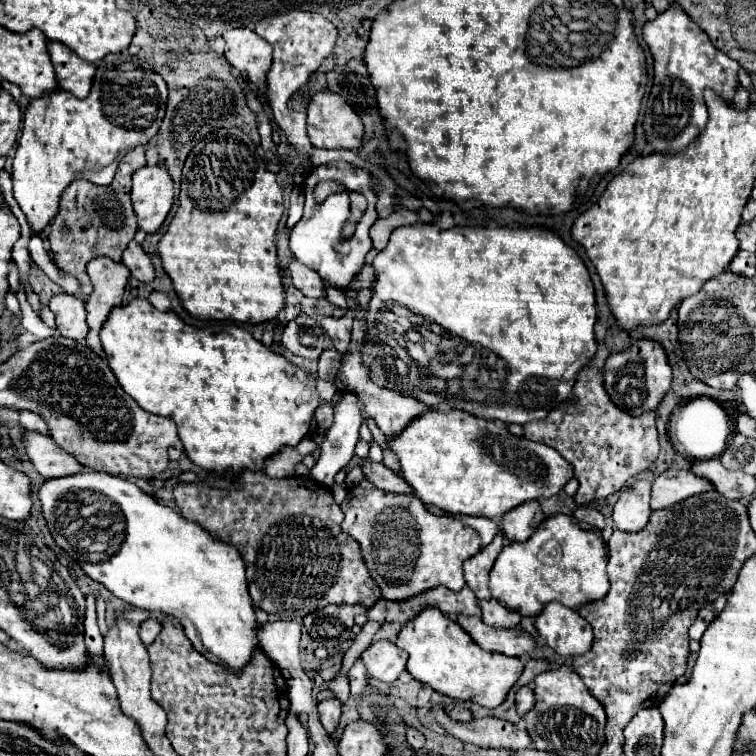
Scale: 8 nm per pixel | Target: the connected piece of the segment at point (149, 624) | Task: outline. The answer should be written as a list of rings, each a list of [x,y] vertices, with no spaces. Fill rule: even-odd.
[[[148,617],[148,619],[140,625],[140,637],[142,637],[142,641],[144,641],[146,645],[150,645],[150,643],[156,639],[156,635],[160,635],[160,631],[162,631],[162,627],[160,627],[160,621],[158,621],[156,617]]]

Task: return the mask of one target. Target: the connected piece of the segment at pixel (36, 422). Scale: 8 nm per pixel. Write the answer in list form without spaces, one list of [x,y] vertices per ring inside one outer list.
[[[20,411],[20,423],[24,429],[34,429],[48,435],[48,425],[40,419],[40,415],[34,415],[34,411]]]

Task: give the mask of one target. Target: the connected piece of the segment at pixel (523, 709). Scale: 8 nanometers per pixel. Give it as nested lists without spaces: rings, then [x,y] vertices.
[[[524,685],[524,687],[520,687],[520,689],[516,691],[516,711],[518,711],[518,715],[528,713],[528,711],[534,707],[534,703],[536,703],[536,699],[534,699],[532,687]]]

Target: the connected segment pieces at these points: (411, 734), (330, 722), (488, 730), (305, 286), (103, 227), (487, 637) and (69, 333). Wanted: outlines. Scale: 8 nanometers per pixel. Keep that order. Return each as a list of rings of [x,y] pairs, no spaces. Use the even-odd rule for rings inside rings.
[[[408,727],[408,731],[406,731],[406,739],[408,739],[408,743],[414,747],[414,749],[422,749],[424,747],[424,735],[418,731],[418,729],[414,729],[414,727]]]
[[[326,699],[326,701],[320,701],[318,703],[318,715],[320,715],[320,721],[324,725],[324,729],[332,735],[338,727],[338,721],[340,721],[340,713],[342,713],[342,703],[338,699]]]
[[[432,705],[430,715],[436,719],[438,725],[444,727],[448,735],[464,743],[472,743],[476,747],[484,747],[484,749],[494,747],[494,749],[512,749],[512,751],[532,747],[532,741],[522,727],[516,727],[496,717],[456,723],[454,719],[448,719],[448,713],[444,711],[442,705]]]
[[[292,261],[288,269],[290,269],[290,275],[292,275],[292,285],[298,287],[306,297],[310,297],[310,299],[326,299],[324,281],[310,267],[304,267],[302,263]]]
[[[140,145],[128,155],[124,155],[124,159],[118,165],[116,177],[108,187],[94,185],[86,179],[76,179],[62,193],[60,211],[52,221],[52,231],[48,239],[52,251],[56,251],[54,263],[64,275],[72,275],[80,281],[80,293],[84,295],[92,293],[92,285],[86,275],[86,263],[100,255],[120,259],[122,251],[128,247],[128,243],[134,239],[134,233],[138,231],[136,215],[130,203],[130,181],[132,173],[144,165],[146,165],[146,145]],[[110,217],[118,217],[118,221],[110,223],[112,221]]]
[[[460,615],[456,621],[486,651],[518,657],[538,649],[536,639],[530,633],[520,631],[518,627],[512,627],[510,631],[492,631],[492,627],[482,623],[480,617],[464,617],[464,615]]]
[[[58,293],[50,299],[48,307],[56,315],[58,333],[64,337],[72,337],[76,341],[86,339],[88,335],[88,323],[86,323],[86,309],[84,301],[76,295]]]

